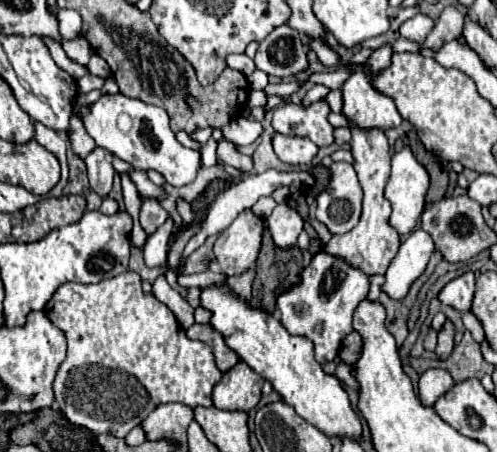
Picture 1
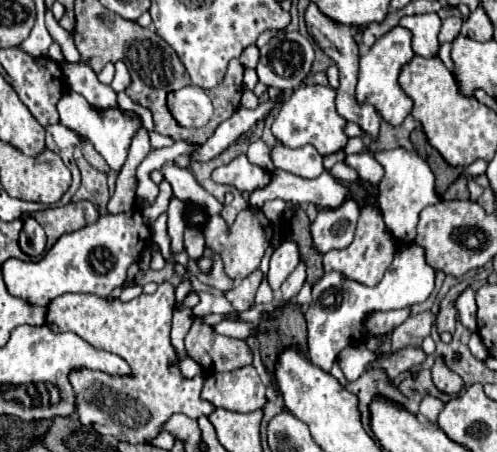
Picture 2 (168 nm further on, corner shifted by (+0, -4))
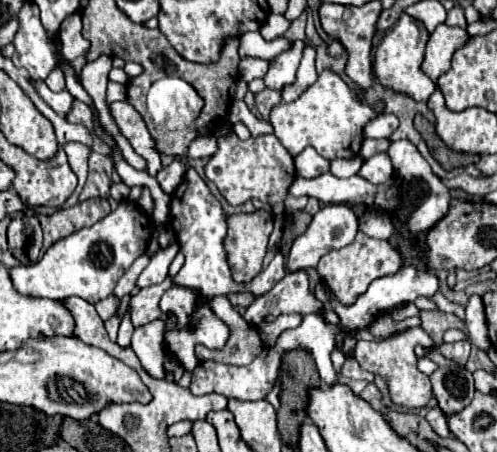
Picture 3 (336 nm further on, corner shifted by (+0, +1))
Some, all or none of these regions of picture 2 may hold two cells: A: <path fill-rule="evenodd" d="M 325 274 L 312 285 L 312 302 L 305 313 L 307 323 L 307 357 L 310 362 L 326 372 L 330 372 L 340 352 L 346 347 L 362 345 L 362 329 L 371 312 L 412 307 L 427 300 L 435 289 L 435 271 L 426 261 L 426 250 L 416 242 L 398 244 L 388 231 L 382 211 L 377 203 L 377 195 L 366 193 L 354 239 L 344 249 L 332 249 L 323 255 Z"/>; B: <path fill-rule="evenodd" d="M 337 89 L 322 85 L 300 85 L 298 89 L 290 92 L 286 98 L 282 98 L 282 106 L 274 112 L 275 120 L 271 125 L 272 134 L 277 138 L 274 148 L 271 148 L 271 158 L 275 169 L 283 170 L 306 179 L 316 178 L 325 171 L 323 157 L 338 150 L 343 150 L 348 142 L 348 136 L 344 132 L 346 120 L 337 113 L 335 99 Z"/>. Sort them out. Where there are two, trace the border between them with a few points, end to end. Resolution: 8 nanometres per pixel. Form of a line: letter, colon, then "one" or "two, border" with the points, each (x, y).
A: two, border (398, 245), (381, 279), (371, 286), (347, 277), (339, 271), (332, 270), (325, 273)
B: two, border (278, 142), (289, 147), (298, 147), (309, 143), (322, 157)

